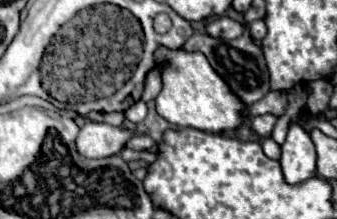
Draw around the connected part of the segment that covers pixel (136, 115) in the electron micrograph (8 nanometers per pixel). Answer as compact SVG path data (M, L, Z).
M139 100L137 104L133 104L133 108L127 108L123 114L125 114L125 118L131 120L133 124L139 124L139 122L143 122L143 118L147 116L147 106L145 106L143 100Z

